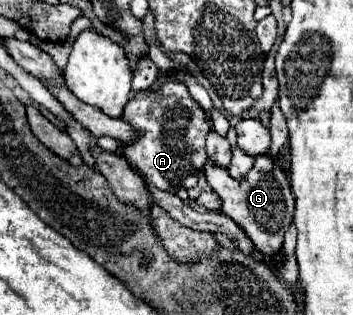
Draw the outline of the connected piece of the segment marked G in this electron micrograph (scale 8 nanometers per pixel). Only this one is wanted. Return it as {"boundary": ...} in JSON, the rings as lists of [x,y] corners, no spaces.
{"boundary":[[[264,154],[256,158],[252,170],[240,182],[222,184],[222,168],[214,160],[206,160],[204,176],[210,188],[222,198],[222,212],[230,216],[246,232],[252,244],[266,256],[280,254],[284,244],[284,234],[294,214],[294,196],[282,168]]]}

